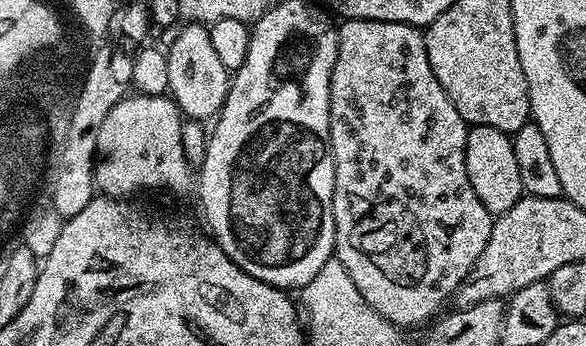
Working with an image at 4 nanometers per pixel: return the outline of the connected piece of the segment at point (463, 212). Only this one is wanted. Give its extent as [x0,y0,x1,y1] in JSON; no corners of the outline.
[331,19,493,329]

